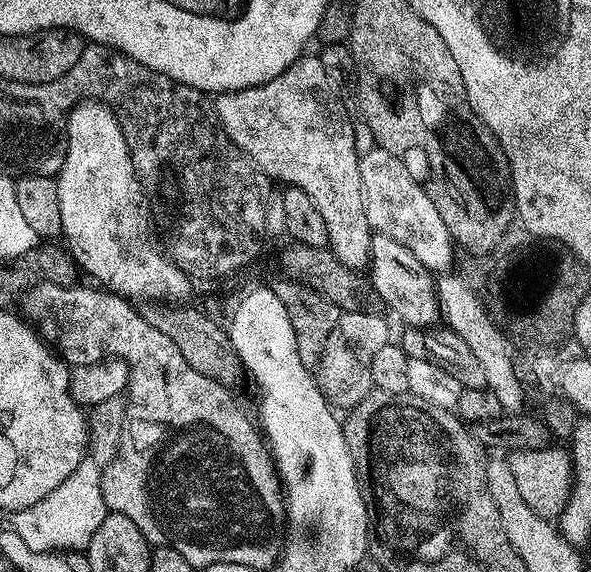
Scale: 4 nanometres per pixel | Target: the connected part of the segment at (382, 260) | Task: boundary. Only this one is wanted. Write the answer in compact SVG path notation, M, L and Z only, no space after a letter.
M374 232L370 237L370 263L368 279L376 294L382 299L387 309L391 308L400 319L414 328L425 330L437 325L440 320L438 310L438 289L435 277L405 246L400 246L396 238L388 238L384 234Z

